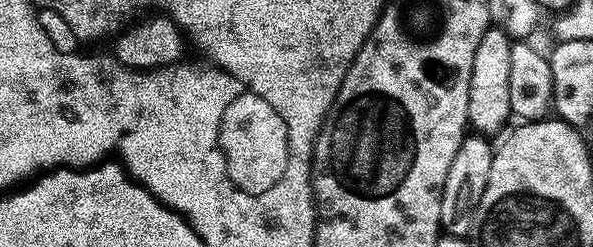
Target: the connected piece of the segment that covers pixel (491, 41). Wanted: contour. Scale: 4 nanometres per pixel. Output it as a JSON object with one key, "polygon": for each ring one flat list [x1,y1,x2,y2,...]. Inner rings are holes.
{"polygon":[[486,26,483,37,475,49,475,61,469,66,469,100,467,113,469,127,486,137,493,137,496,131,506,130,505,122,511,119,511,49,513,43,504,26]]}

